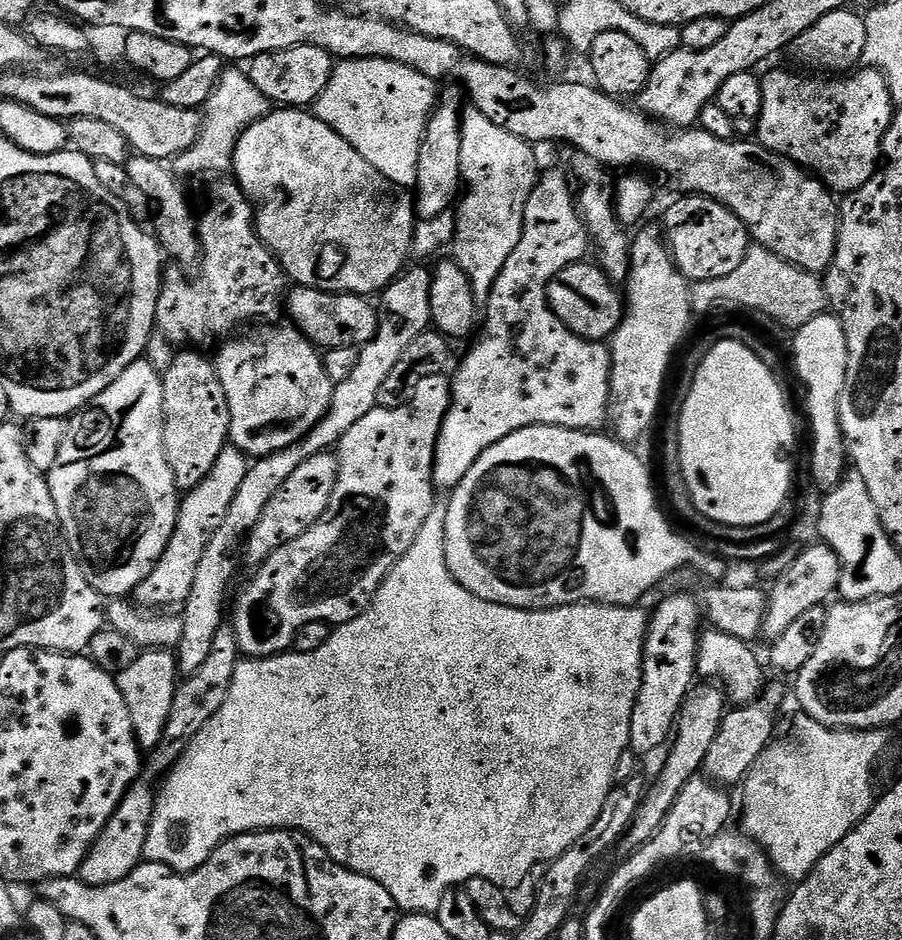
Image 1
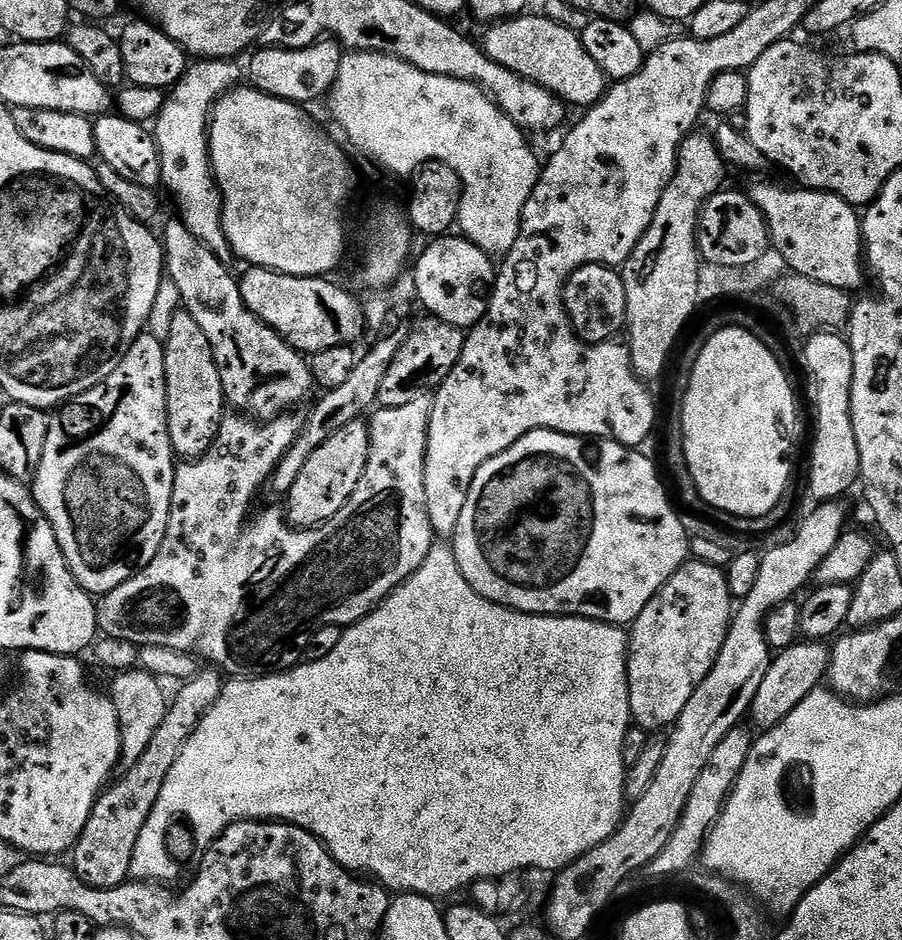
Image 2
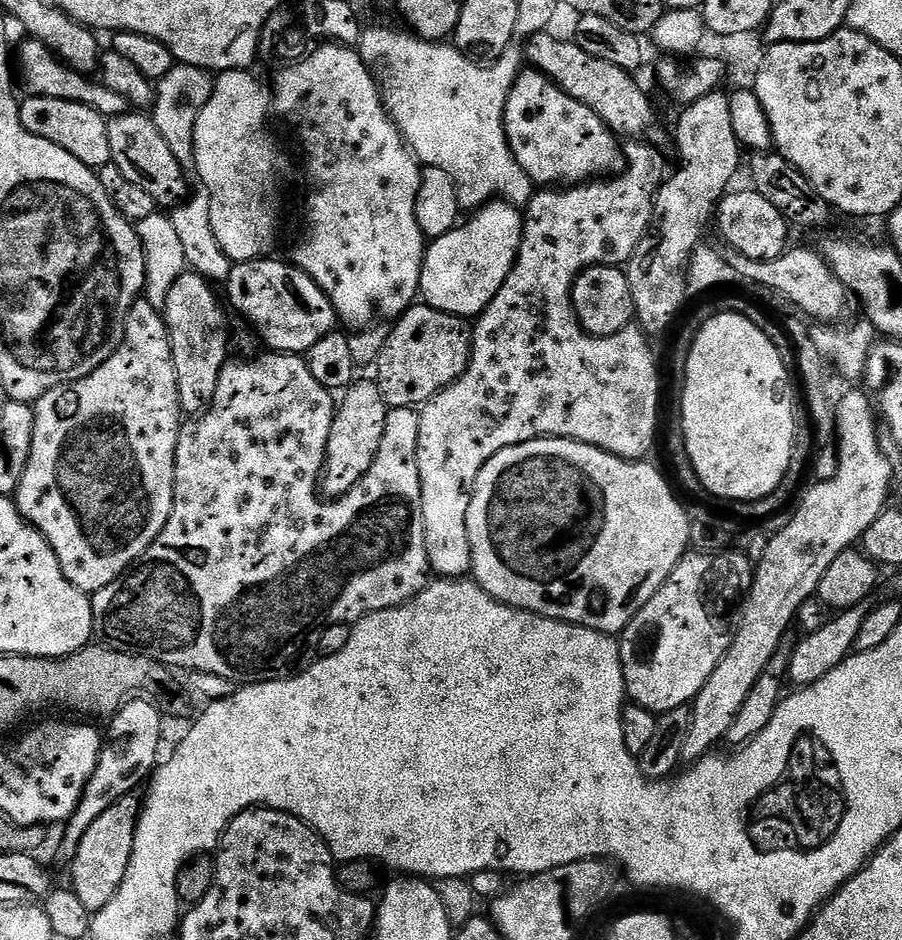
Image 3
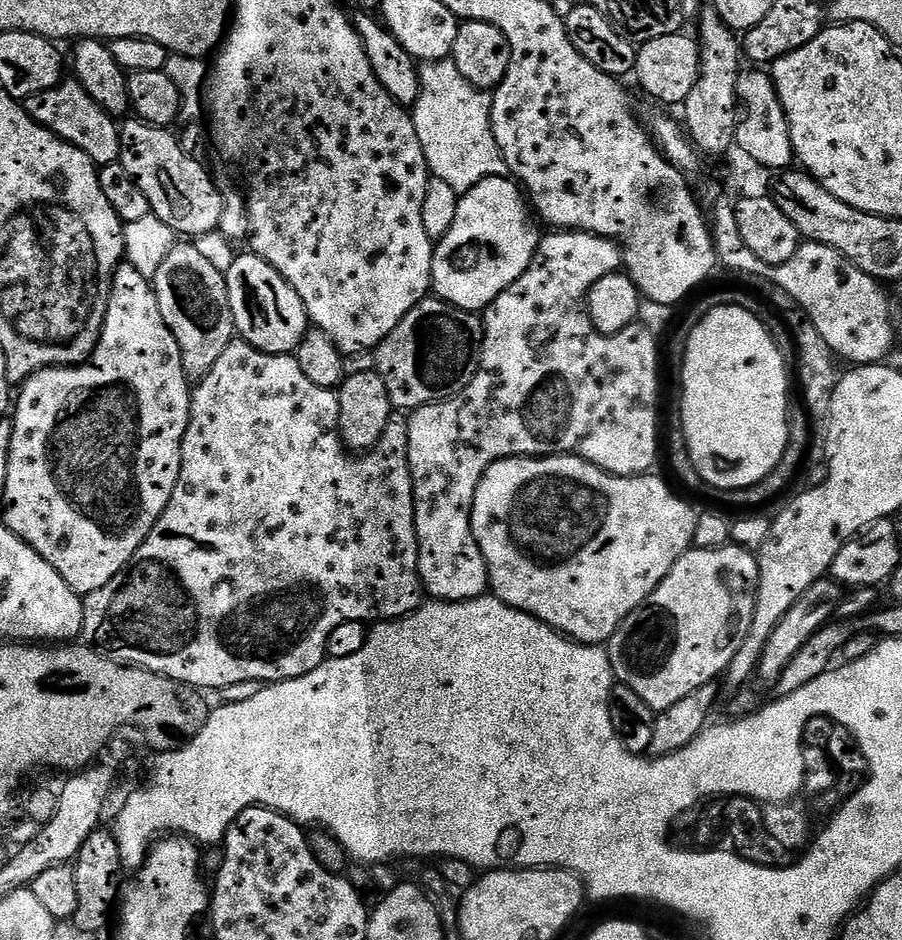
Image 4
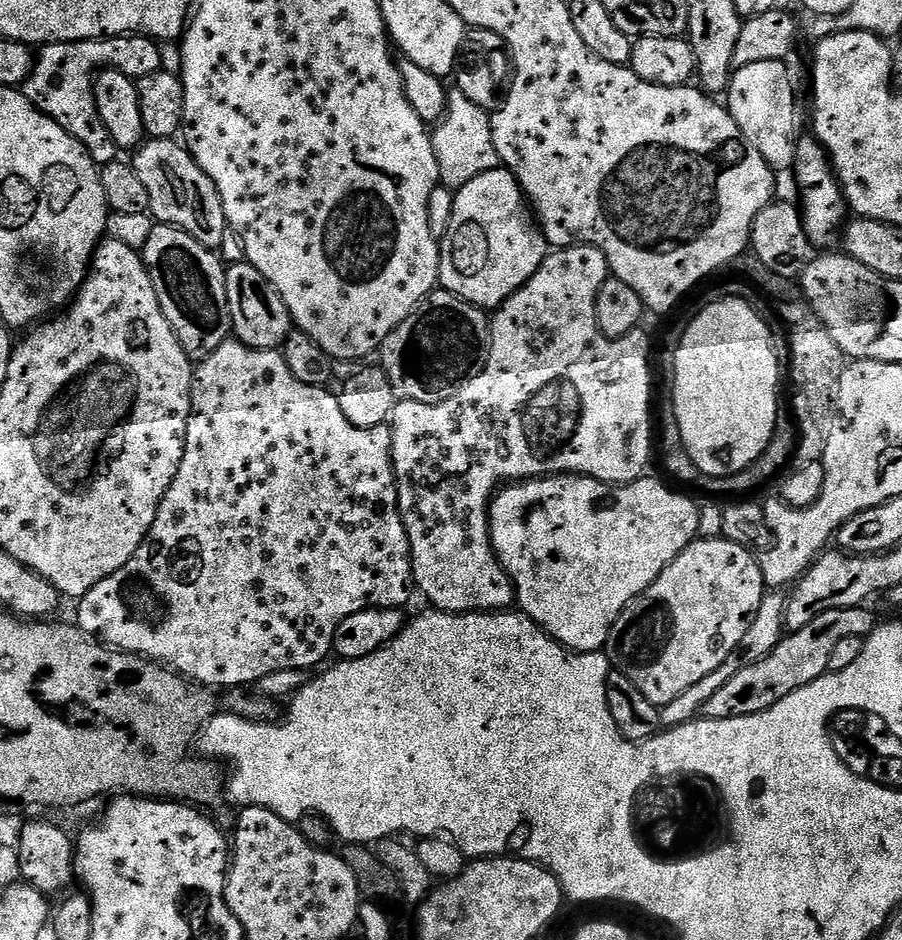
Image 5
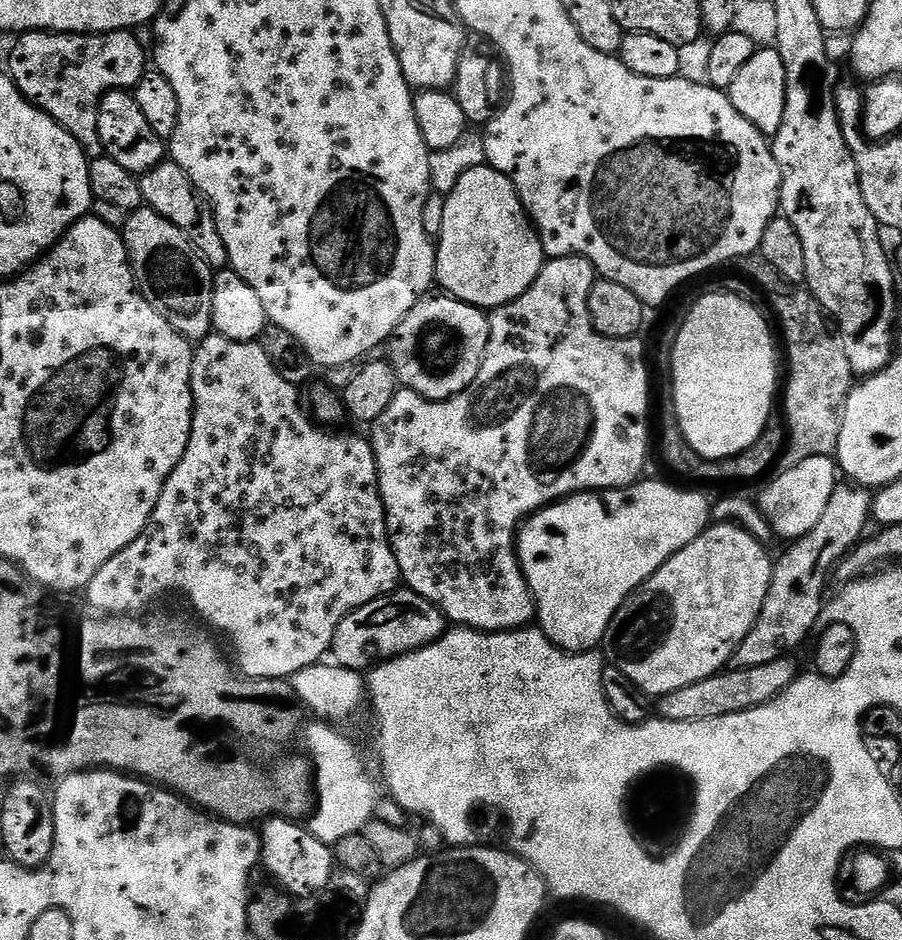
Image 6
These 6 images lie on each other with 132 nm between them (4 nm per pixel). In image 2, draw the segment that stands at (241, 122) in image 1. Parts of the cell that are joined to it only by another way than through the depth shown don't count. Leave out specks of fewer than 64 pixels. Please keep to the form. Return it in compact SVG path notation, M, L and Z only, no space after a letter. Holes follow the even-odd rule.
M201 59L191 63L183 77L170 90L154 122L154 135L163 166L163 185L166 188L168 185L176 196L182 210L180 218L185 226L228 267L235 263L236 257L224 232L223 196L212 170L209 133L205 128L216 101L241 83L244 70L236 63L233 59Z

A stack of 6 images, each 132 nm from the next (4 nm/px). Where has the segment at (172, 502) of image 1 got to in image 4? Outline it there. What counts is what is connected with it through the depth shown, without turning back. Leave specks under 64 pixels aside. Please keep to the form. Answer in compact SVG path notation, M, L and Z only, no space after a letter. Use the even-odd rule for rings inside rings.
M121 262L112 279L104 329L100 331L100 341L92 351L92 357L82 364L74 364L67 368L47 368L36 372L29 380L19 385L18 392L20 397L17 400L15 397L14 411L10 416L12 426L10 466L6 470L6 490L2 494L4 500L2 519L10 530L14 530L14 534L18 534L18 538L22 538L22 542L29 544L38 554L42 554L42 558L46 558L46 562L50 562L50 566L54 566L54 570L62 574L66 586L70 586L83 598L94 590L102 590L102 586L106 586L106 582L110 582L110 578L114 578L114 574L121 572L130 562L130 558L134 558L138 546L142 546L150 530L154 530L162 510L166 510L180 473L182 441L188 425L192 393L189 378L182 366L182 354L178 350L178 342L174 342L174 334L170 334L162 318L162 310L158 310L158 298L153 281L149 277L138 274L134 266Z

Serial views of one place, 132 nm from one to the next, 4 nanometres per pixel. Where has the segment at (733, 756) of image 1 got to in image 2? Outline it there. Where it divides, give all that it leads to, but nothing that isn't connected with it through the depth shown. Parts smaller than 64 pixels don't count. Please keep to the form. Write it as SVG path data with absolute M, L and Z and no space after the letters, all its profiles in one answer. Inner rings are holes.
M801 639L786 649L777 651L772 658L772 665L766 670L766 678L762 678L762 686L758 686L758 694L754 694L754 702L750 709L750 720L757 729L767 730L775 724L780 724L810 694L815 688L821 687L822 681L828 675L828 663L832 653L827 643Z

